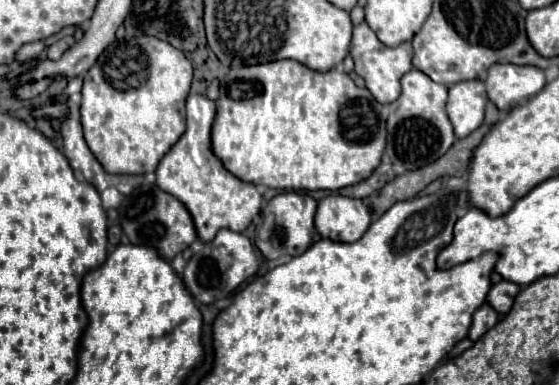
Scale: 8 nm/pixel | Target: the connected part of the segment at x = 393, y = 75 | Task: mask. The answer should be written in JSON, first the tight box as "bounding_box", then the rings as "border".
{"bounding_box":[350,23,412,103],"border":[[[360,23],[354,27],[350,55],[354,59],[354,71],[366,81],[366,89],[380,103],[392,103],[400,97],[400,77],[412,69],[412,45],[400,43],[398,47],[386,47],[378,41],[376,33],[368,27],[368,23]]]}

